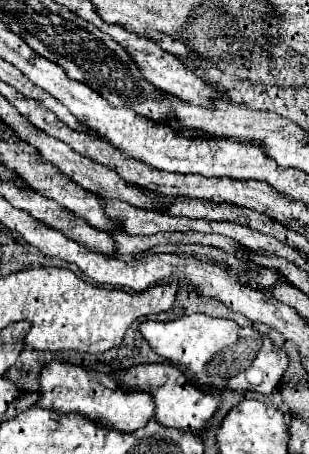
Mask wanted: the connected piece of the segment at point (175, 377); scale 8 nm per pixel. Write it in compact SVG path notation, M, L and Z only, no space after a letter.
M151 363L151 365L137 365L125 371L119 377L119 383L127 391L147 391L155 399L155 421L167 427L177 427L191 433L201 433L207 421L217 413L221 405L221 395L205 393L189 383L189 379L169 363Z

